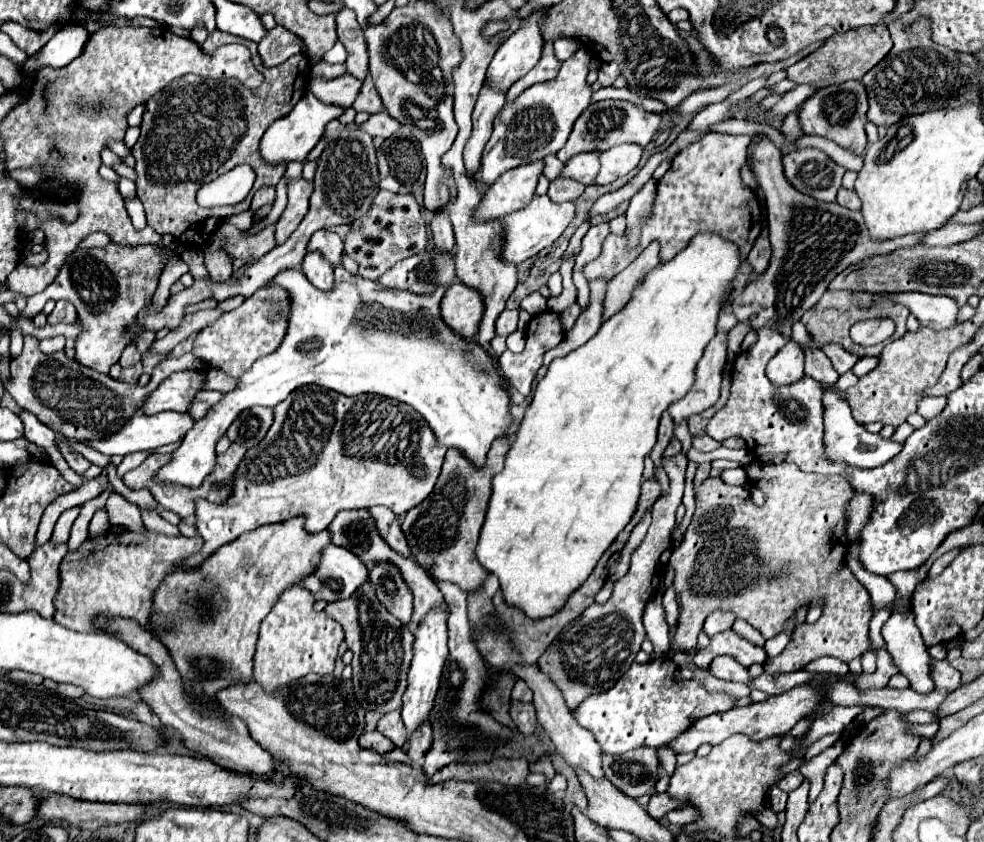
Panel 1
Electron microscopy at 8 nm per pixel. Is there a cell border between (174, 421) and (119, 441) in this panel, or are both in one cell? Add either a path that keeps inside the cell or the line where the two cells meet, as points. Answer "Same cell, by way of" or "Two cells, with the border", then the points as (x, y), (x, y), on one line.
Same cell, by way of (147, 433), (124, 442)

